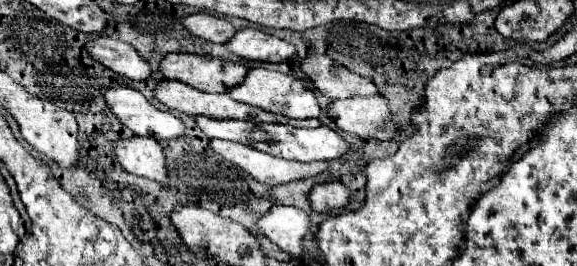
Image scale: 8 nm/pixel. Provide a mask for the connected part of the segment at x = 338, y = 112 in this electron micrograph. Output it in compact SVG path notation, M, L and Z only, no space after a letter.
M383 95L371 97L353 97L331 101L329 117L341 131L353 133L363 139L393 139L397 127L391 121L391 111Z

